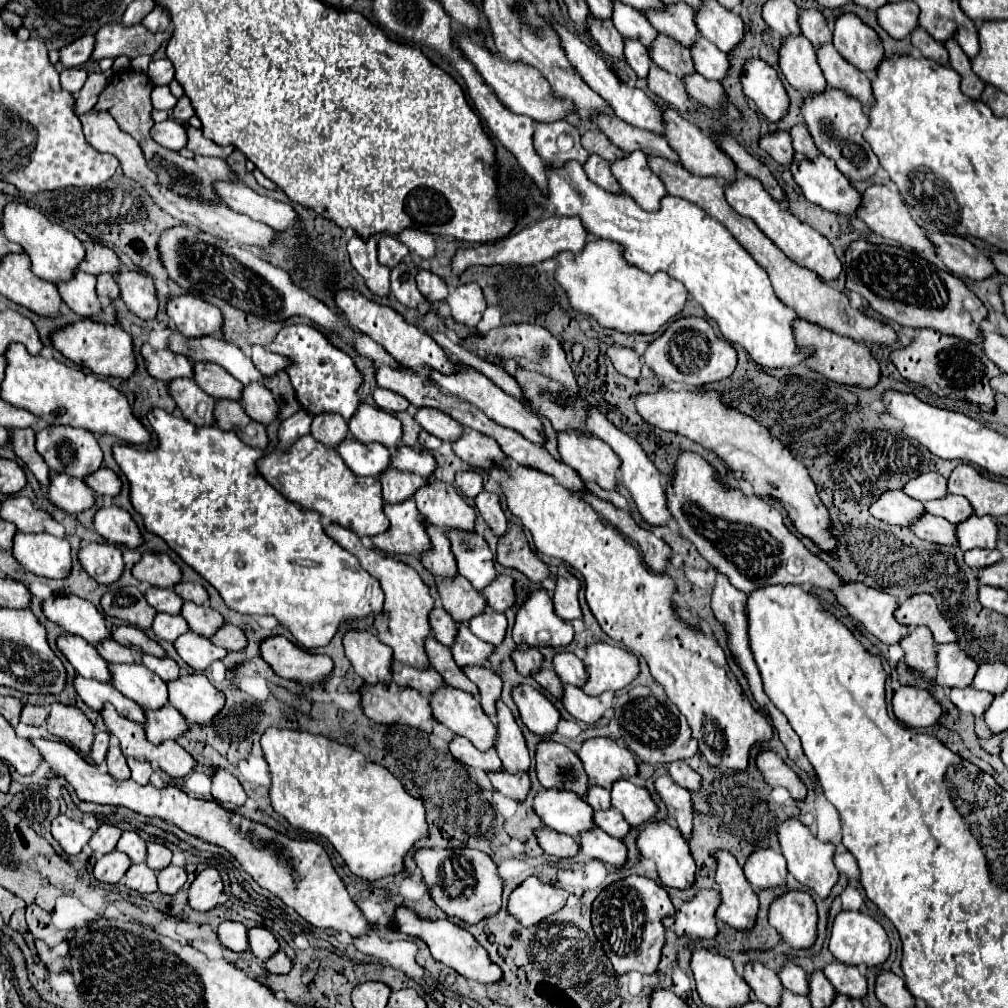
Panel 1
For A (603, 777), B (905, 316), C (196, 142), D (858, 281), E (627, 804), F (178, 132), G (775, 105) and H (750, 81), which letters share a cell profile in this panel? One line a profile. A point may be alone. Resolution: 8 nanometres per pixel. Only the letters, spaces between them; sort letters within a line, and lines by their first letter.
A
B D
C
E
F
G H

